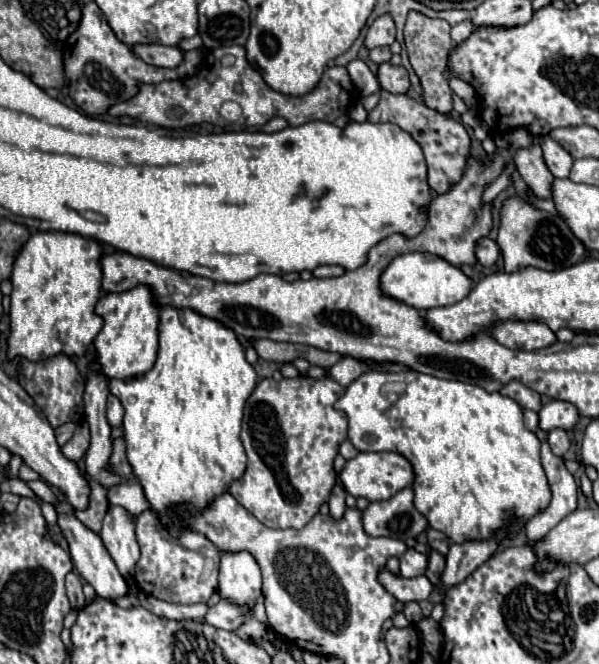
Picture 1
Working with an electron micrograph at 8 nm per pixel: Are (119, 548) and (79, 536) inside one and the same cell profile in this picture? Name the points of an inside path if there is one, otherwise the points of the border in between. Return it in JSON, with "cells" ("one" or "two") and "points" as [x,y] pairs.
{"cells":"two","points":[[99,534],[107,551],[109,551],[113,561],[115,561],[119,573],[129,583]]}

